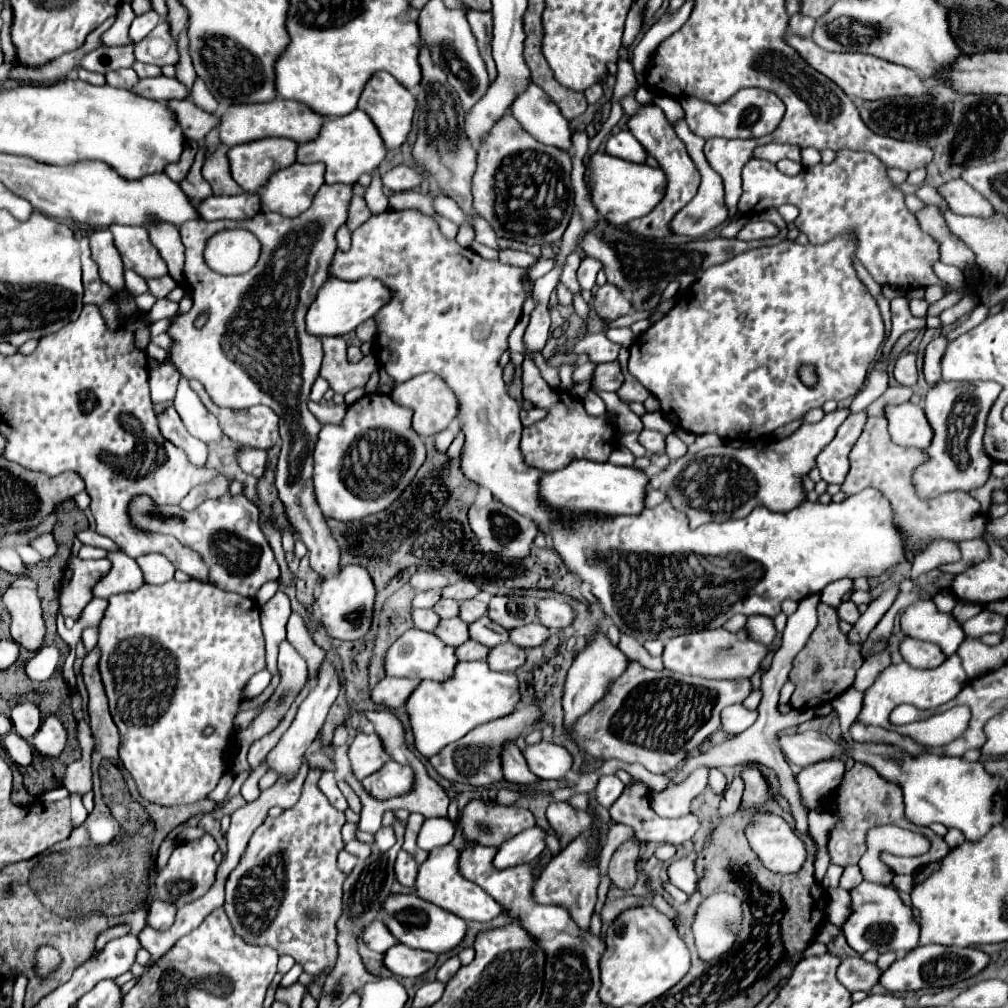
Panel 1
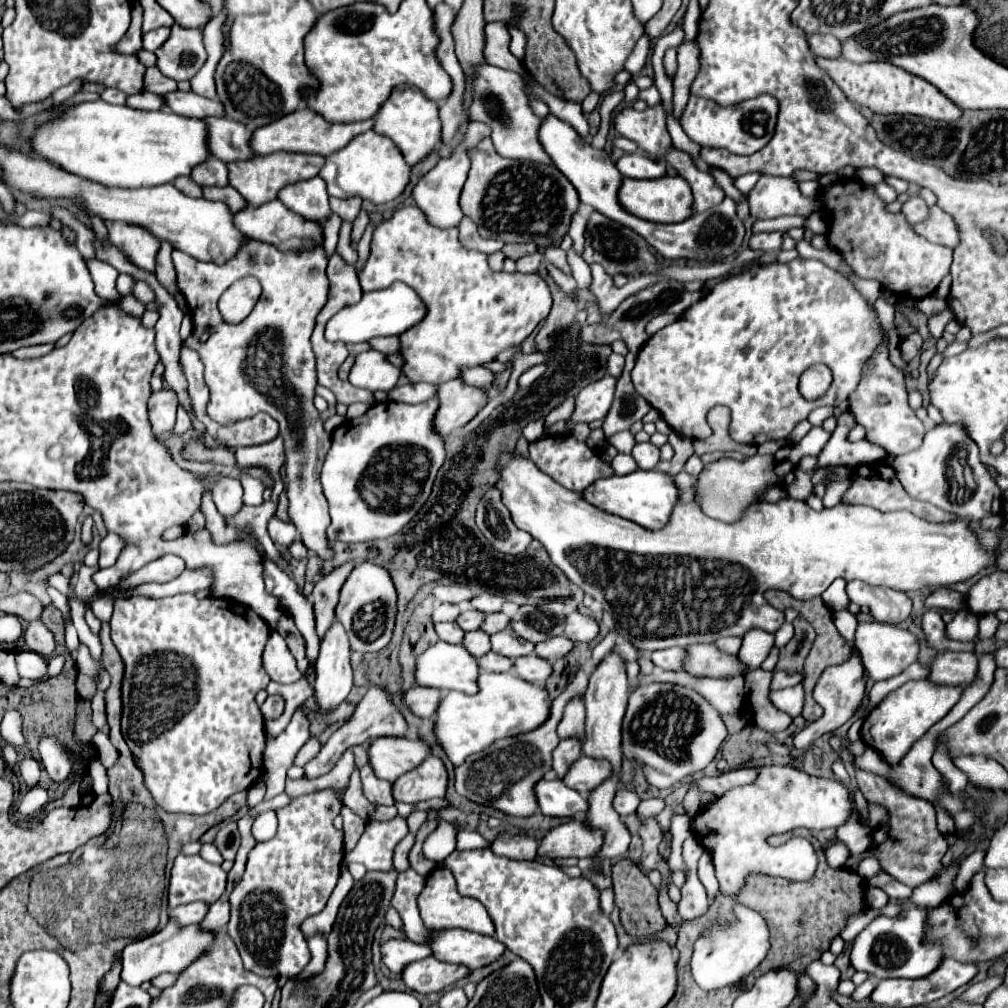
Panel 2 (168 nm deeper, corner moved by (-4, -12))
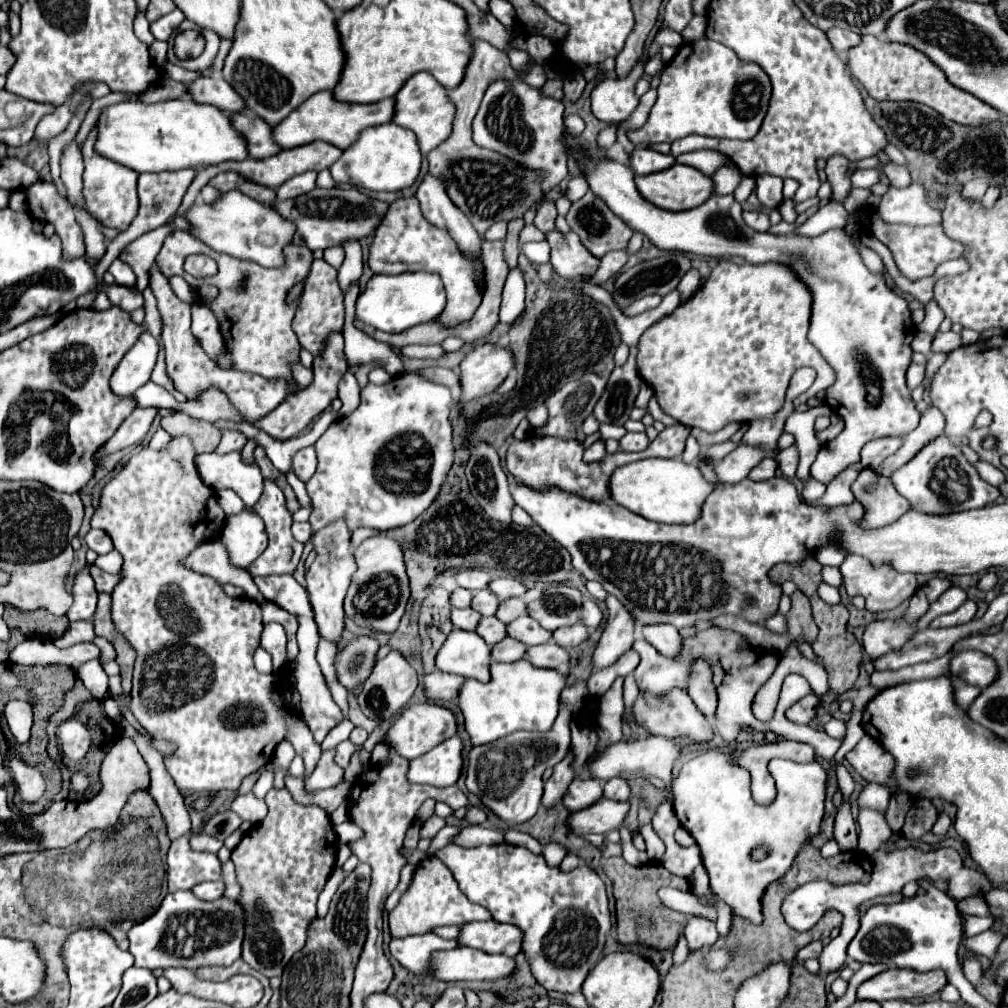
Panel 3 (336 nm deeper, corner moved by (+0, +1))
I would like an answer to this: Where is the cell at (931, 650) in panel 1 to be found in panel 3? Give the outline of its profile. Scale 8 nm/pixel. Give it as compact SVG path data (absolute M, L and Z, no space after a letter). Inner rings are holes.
M975 650L957 652L955 658L951 660L951 674L959 676L963 682L979 686L979 688L987 688L999 676L995 660L983 652L975 652Z

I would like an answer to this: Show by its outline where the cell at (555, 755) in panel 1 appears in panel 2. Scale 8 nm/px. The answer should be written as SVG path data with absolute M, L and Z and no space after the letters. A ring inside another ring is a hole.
M581 755L579 761L575 761L575 765L571 765L571 769L567 769L567 773L563 775L561 781L569 789L575 789L575 791L587 795L605 777L609 777L609 773L611 773L611 765L607 761L595 761L591 757Z

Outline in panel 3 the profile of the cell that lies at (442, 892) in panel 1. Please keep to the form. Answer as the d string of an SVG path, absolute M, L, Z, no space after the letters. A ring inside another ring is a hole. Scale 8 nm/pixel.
M437 856L425 858L417 866L411 886L401 896L399 904L389 912L389 928L393 938L425 934L437 926L453 926L453 924L463 926L475 920L491 920L491 914L483 906L467 900L467 896L459 890L453 874L445 868L445 864Z

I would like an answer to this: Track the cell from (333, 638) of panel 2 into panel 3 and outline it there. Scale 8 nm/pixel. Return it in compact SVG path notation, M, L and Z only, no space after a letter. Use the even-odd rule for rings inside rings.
M335 520L335 524L329 524L327 528L321 528L319 532L315 532L311 542L317 556L307 570L309 602L315 614L315 622L319 626L319 634L331 642L337 642L343 632L343 616L345 616L343 598L351 584L351 576L357 570L353 550L351 550L351 532L347 524L343 524L343 520Z

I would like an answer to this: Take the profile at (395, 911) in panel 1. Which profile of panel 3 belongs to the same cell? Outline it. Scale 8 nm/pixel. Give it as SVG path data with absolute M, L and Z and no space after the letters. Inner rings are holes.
M495 920L489 922L471 922L461 928L459 944L477 948L489 954L517 956L521 952L523 932L511 924L501 924Z

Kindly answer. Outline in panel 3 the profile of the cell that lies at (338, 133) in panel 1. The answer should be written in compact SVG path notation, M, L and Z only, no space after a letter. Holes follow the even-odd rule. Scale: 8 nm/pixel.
M389 122L383 126L363 130L359 140L353 146L349 146L329 170L335 182L351 182L367 190L397 192L411 186L417 180L421 170L421 160L423 154L419 150L415 132Z

